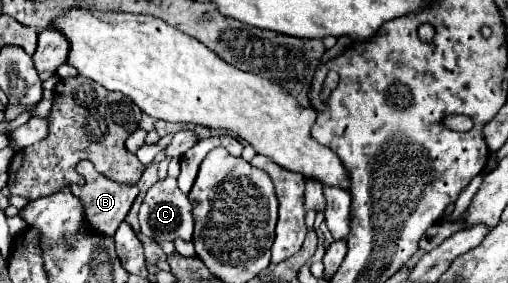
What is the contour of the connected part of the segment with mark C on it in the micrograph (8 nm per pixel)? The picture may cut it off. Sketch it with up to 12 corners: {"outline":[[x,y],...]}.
{"outline":[[177,180],[145,194],[141,234],[155,242],[191,242],[191,202]]}

